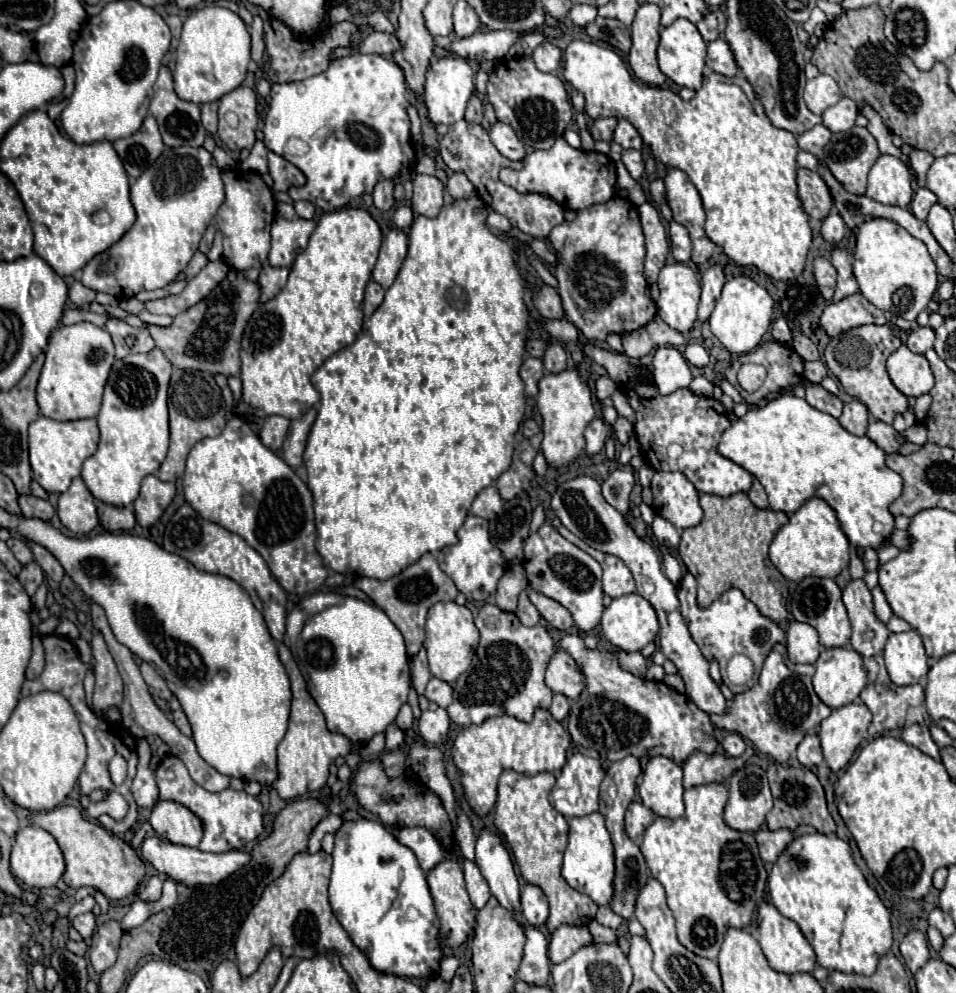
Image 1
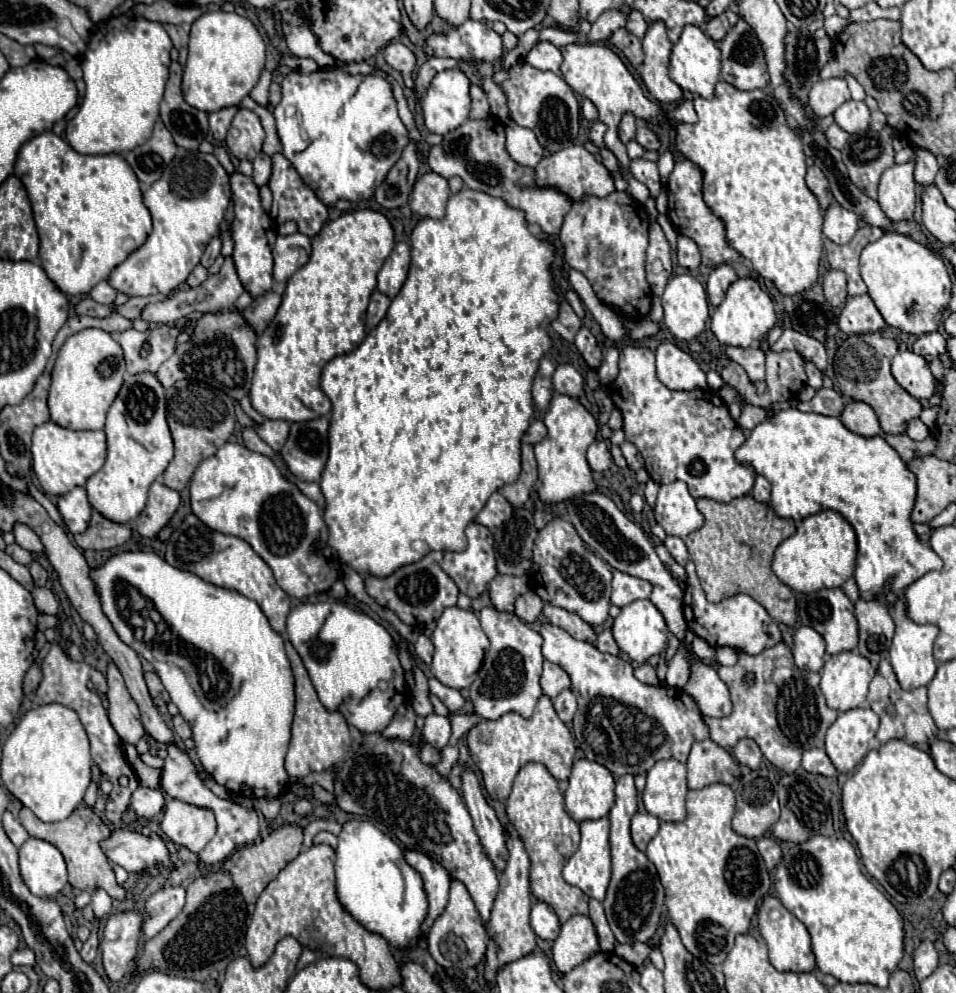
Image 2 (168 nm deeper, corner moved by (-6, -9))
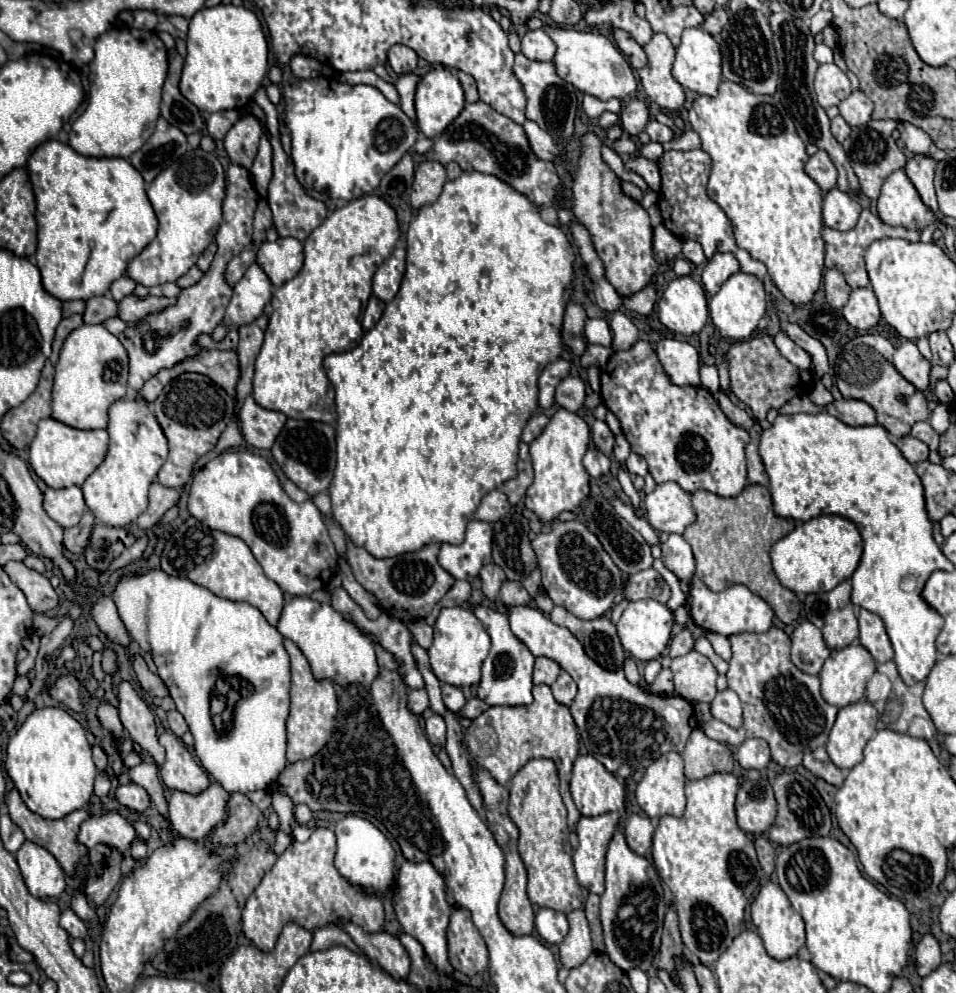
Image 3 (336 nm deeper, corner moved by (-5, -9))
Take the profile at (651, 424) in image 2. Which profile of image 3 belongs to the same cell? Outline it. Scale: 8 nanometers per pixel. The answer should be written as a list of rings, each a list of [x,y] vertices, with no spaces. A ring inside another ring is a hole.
[[[637,341],[631,349],[619,351],[619,353],[613,353],[613,355],[611,355],[611,359],[607,361],[607,365],[601,369],[601,397],[603,397],[603,403],[607,405],[607,409],[613,411],[613,413],[619,417],[623,435],[627,437],[627,441],[629,441],[629,445],[631,445],[631,451],[637,453],[637,455],[641,455],[641,457],[647,461],[649,473],[653,475],[653,479],[655,479],[657,483],[675,481],[675,483],[679,483],[687,493],[695,493],[697,489],[705,489],[705,491],[711,491],[711,493],[721,495],[721,497],[737,497],[737,495],[745,489],[745,485],[747,485],[747,459],[745,459],[745,447],[747,447],[749,441],[751,441],[749,433],[747,433],[745,429],[733,425],[733,423],[725,417],[725,413],[721,411],[719,403],[717,403],[715,397],[709,393],[709,389],[705,389],[705,387],[677,387],[677,385],[673,385],[673,383],[665,377],[661,365],[659,365],[659,361],[657,361],[655,349],[653,349],[647,341]]]

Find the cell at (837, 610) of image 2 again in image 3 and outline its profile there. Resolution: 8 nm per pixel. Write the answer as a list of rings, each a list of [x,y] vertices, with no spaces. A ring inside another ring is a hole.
[[[843,581],[831,591],[807,595],[803,609],[805,619],[821,629],[829,649],[843,649],[857,639],[857,615],[851,603],[849,581]]]

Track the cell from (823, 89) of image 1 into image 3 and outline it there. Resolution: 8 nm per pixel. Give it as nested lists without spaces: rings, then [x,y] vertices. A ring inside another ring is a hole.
[[[835,63],[819,65],[815,77],[815,91],[819,97],[819,105],[823,109],[829,109],[851,95],[851,83]]]

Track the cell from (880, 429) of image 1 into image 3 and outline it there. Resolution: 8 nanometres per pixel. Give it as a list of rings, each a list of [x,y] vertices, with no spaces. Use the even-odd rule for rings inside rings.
[[[907,435],[907,437],[891,437],[891,441],[897,445],[897,449],[903,453],[903,457],[909,461],[909,463],[919,463],[919,461],[925,461],[929,457],[929,445],[925,445],[923,441]]]

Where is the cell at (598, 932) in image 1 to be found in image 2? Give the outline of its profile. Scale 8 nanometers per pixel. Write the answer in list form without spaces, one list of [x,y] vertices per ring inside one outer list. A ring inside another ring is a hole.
[[[616,943],[616,947],[614,947],[614,953],[618,953],[618,957],[622,957],[624,961],[628,961],[634,967],[642,967],[644,961],[648,959],[650,951],[652,951],[652,945],[644,945],[644,943],[636,943],[634,949],[632,949],[632,945],[620,945],[620,943]]]

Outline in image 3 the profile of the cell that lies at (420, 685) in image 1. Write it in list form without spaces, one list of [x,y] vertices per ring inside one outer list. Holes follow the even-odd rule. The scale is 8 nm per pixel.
[[[417,619],[413,623],[409,623],[409,631],[413,635],[413,639],[423,647],[429,649],[433,643],[433,627],[429,627],[423,619]]]

